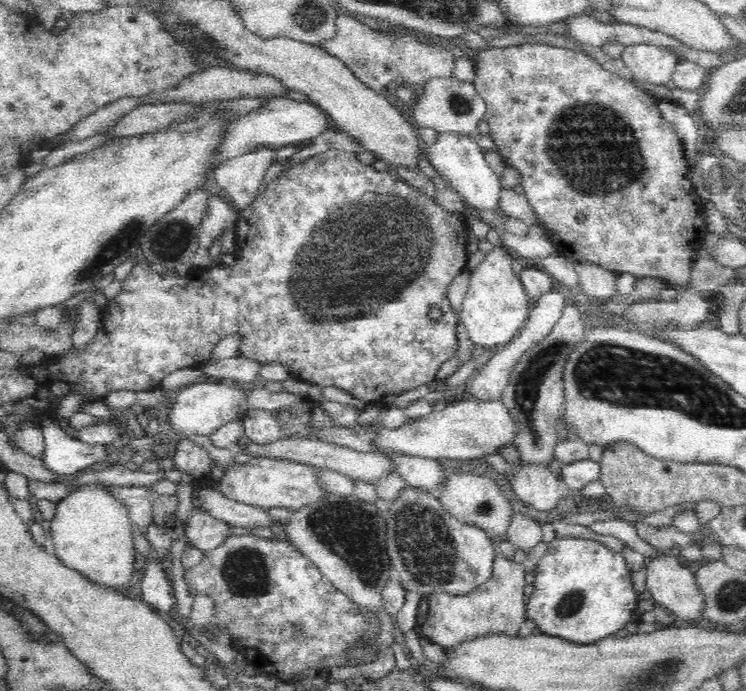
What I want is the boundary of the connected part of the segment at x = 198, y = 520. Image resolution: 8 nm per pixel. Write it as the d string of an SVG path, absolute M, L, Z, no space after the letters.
M195 508L183 523L188 545L203 553L218 548L228 536L227 529L230 528L226 522L216 520L208 513Z

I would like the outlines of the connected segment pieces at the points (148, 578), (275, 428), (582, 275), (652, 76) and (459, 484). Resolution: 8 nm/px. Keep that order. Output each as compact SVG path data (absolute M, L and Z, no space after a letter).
M151 558L146 562L144 578L140 585L141 598L150 603L154 612L170 612L176 604L167 572L158 559Z
M248 409L247 417L241 419L246 436L253 444L258 446L268 446L272 442L279 440L280 429L278 421L268 410Z
M582 260L575 261L574 269L579 277L578 290L589 300L596 303L603 298L611 298L618 294L614 272Z
M638 43L625 48L621 59L640 82L662 86L670 82L680 59L677 51L668 46Z
M464 472L460 475L452 475L440 486L440 492L437 494L439 494L442 505L456 518L476 526L484 532L489 532L500 540L507 537L514 509L512 509L510 500L500 493L500 488L492 478L481 472L474 472L474 474Z

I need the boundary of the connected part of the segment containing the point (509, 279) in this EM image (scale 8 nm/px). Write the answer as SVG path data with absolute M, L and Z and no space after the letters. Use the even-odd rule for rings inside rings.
M499 246L486 256L486 261L470 274L471 281L460 315L470 340L480 351L506 348L526 325L533 304L521 280L512 271L513 254Z

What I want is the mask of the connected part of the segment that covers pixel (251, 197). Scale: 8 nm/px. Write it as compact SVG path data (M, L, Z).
M261 145L254 152L232 158L232 160L224 162L218 170L214 170L217 179L216 184L226 190L227 198L233 202L237 211L242 212L246 208L250 208L260 197L258 196L258 188L264 182L268 168L277 162L276 158L278 158L278 149Z

